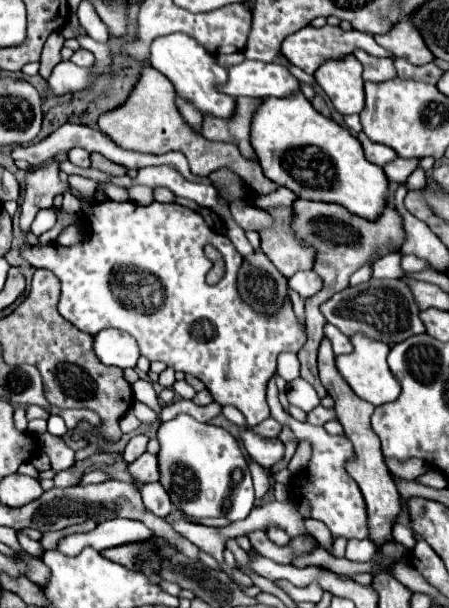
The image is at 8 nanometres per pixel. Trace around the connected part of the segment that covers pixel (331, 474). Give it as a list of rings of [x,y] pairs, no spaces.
[[[290,422],[290,430],[298,440],[308,440],[312,444],[312,458],[300,474],[292,478],[290,490],[298,500],[306,500],[310,504],[310,518],[322,520],[334,538],[342,536],[346,540],[368,538],[366,524],[366,504],[358,490],[358,484],[344,470],[348,458],[352,458],[352,444],[344,440],[344,436],[330,436],[322,426],[310,426],[306,422]]]

